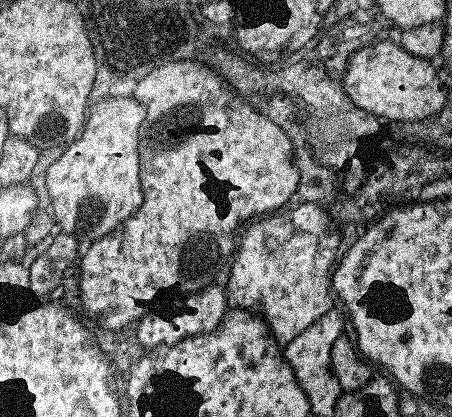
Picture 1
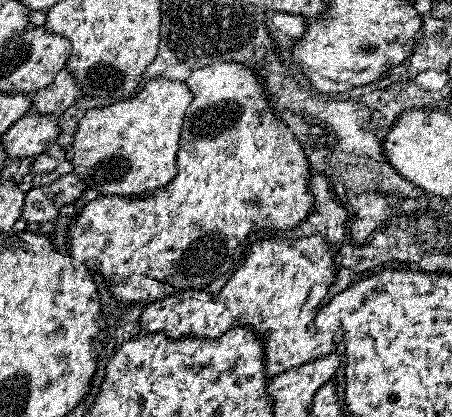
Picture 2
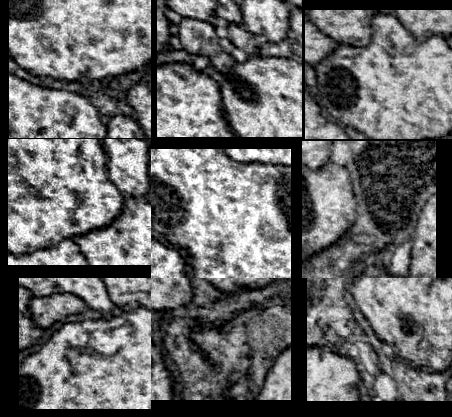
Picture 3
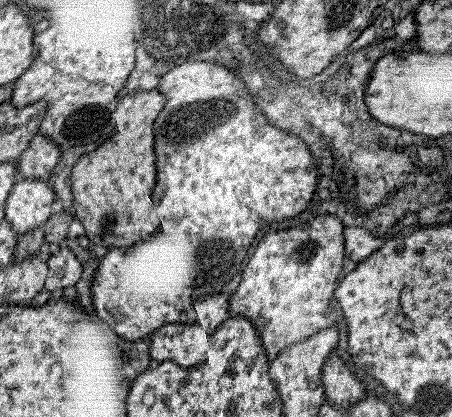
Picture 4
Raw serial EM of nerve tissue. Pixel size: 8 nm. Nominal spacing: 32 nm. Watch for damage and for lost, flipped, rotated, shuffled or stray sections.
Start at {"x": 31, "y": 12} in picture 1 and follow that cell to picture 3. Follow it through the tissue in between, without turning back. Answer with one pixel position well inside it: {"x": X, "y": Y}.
{"x": 395, "y": 90}

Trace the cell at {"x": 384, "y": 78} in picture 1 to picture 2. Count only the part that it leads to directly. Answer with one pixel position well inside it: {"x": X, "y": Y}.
{"x": 426, "y": 148}

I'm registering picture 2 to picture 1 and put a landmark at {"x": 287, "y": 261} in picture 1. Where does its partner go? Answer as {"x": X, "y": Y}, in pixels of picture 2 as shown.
{"x": 287, "y": 284}

